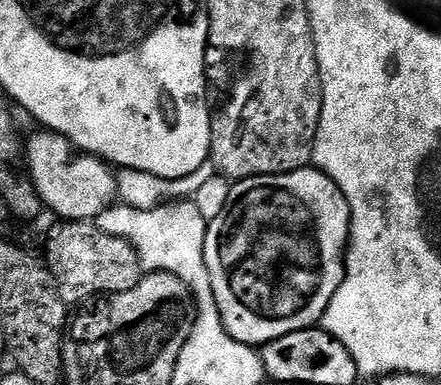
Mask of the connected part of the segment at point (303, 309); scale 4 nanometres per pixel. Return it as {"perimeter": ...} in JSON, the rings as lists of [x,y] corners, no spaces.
{"perimeter":[[[310,165],[300,167],[286,175],[260,175],[254,179],[243,179],[232,184],[229,196],[221,207],[217,216],[208,220],[205,229],[205,260],[207,261],[207,273],[211,277],[211,289],[215,293],[216,307],[221,314],[221,326],[225,327],[231,337],[240,343],[250,345],[264,345],[283,337],[287,333],[296,331],[308,331],[314,325],[320,324],[323,313],[335,297],[339,285],[345,276],[345,249],[349,246],[349,206],[343,197],[343,193],[331,177],[327,177],[316,167]]]}

